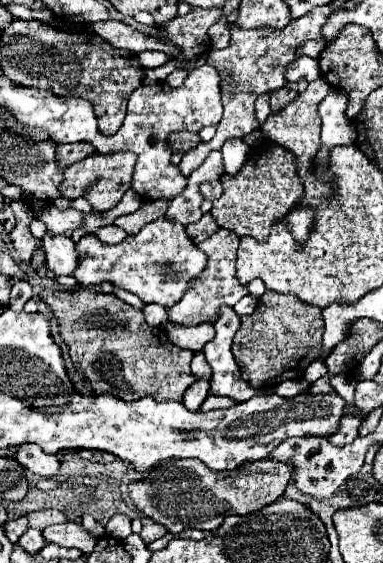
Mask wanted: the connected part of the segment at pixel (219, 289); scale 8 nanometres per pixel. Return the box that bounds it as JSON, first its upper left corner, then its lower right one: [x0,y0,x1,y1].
[168,228,248,325]

